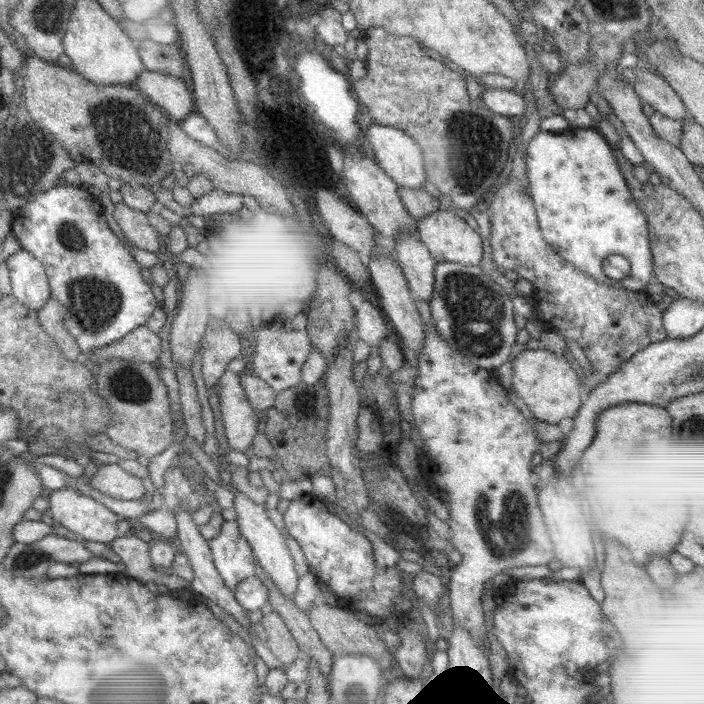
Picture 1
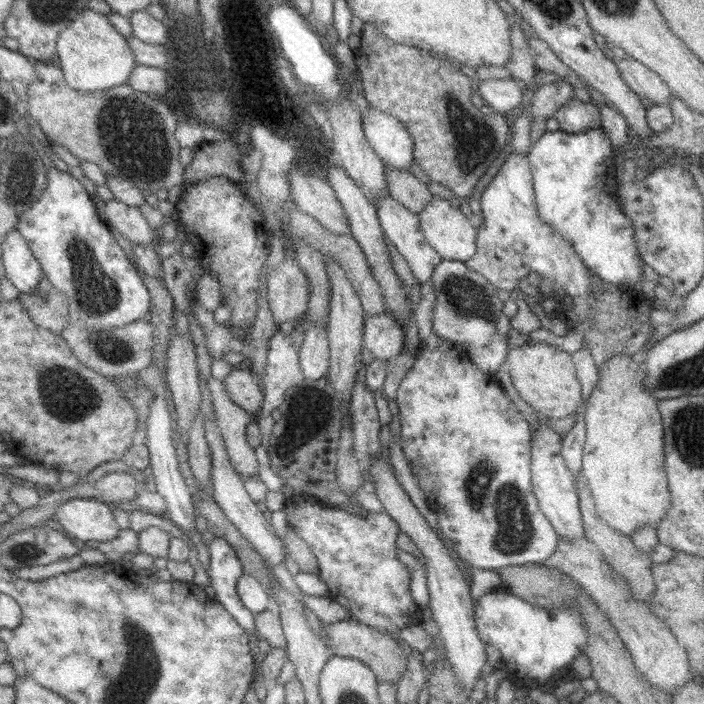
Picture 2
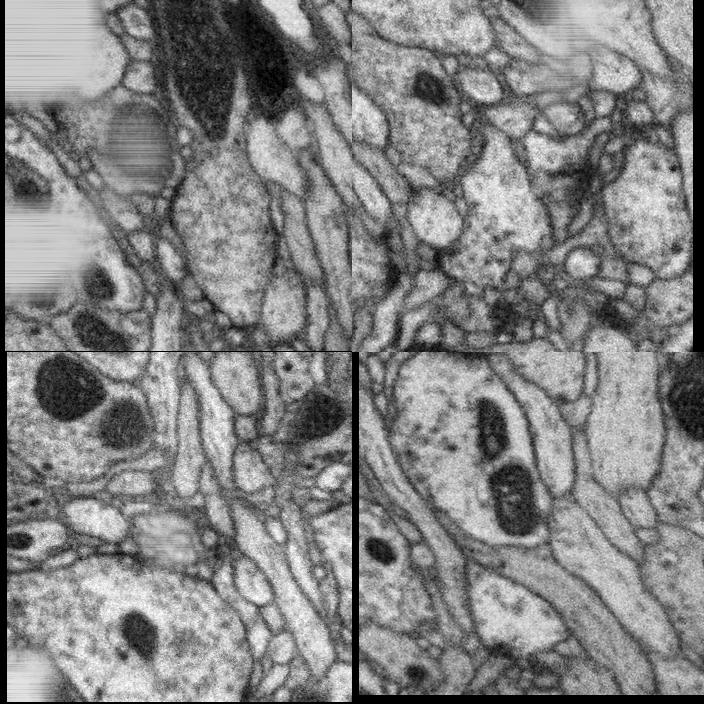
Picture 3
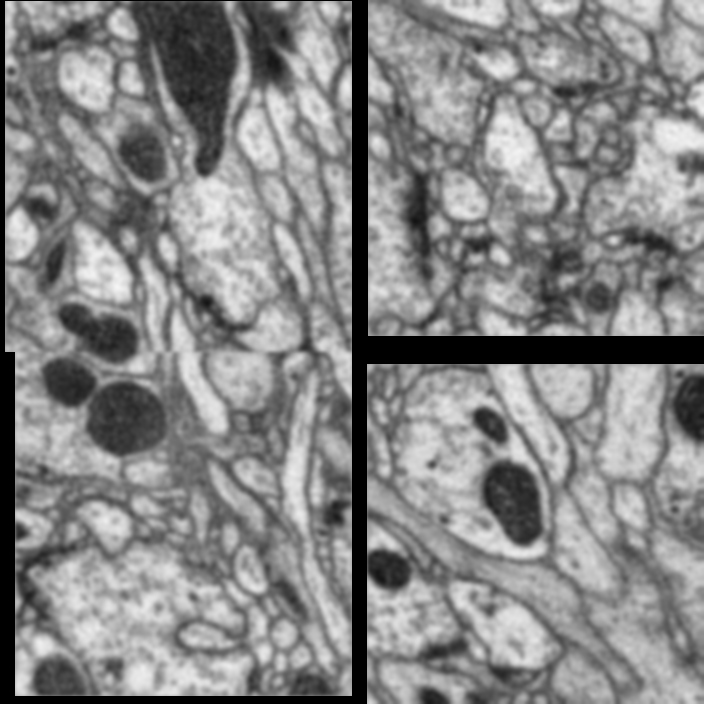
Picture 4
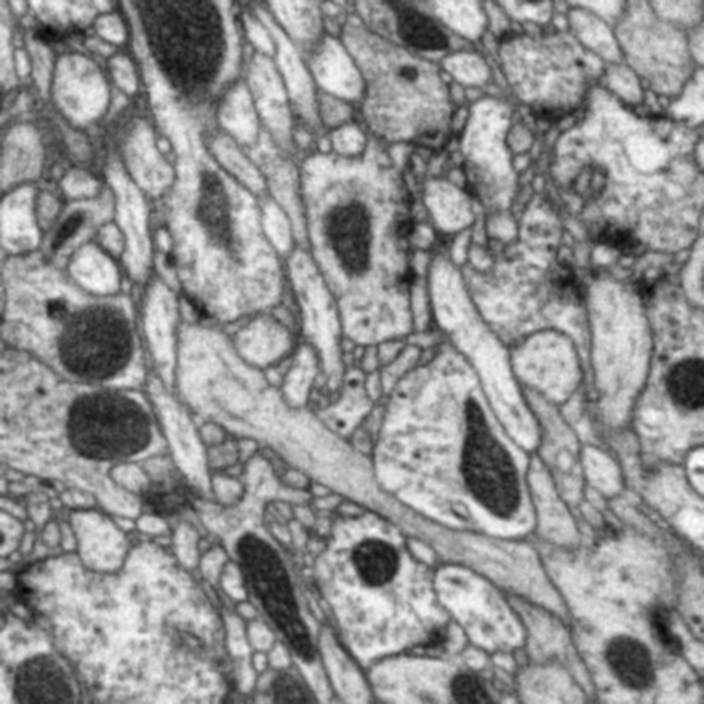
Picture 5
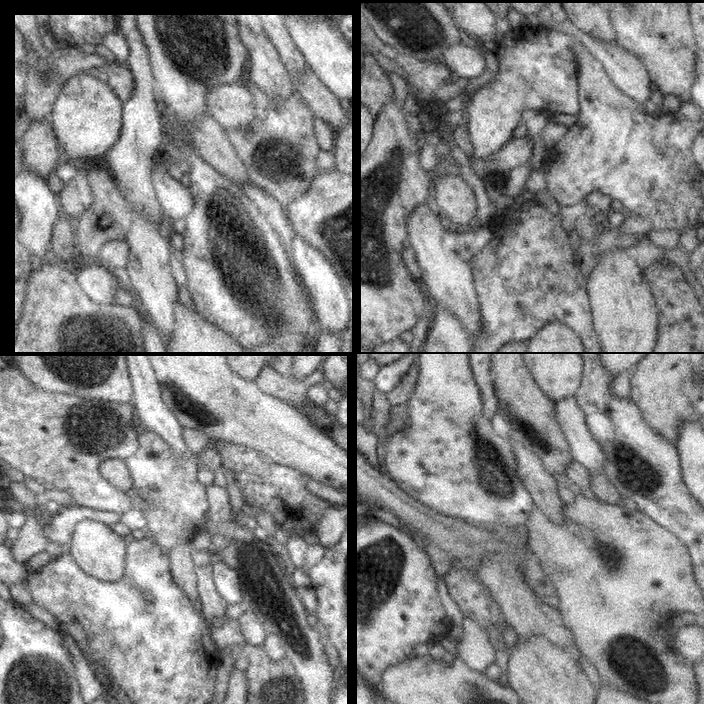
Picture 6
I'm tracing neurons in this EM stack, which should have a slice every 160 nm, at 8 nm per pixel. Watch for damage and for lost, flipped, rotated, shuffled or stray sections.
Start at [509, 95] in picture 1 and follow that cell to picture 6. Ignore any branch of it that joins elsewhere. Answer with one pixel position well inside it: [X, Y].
[461, 59]

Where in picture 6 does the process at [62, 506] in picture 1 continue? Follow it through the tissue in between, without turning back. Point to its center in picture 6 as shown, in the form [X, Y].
[102, 553]

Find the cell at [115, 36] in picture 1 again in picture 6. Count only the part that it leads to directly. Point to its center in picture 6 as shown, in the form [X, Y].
[88, 117]

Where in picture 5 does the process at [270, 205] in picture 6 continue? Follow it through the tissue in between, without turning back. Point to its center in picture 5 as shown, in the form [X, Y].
[277, 226]

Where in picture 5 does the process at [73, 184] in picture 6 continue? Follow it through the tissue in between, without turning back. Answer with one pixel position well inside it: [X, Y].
[77, 184]

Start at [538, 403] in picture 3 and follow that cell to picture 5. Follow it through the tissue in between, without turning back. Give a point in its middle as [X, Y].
[454, 312]

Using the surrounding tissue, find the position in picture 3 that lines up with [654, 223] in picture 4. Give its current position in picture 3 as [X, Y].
[627, 239]

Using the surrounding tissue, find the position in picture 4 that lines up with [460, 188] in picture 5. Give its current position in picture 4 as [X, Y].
[475, 172]

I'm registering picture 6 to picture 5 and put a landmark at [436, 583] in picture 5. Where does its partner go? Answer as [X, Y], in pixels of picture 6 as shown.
[440, 585]

